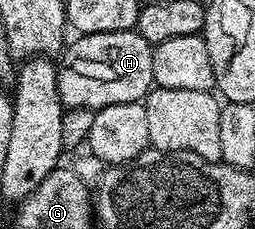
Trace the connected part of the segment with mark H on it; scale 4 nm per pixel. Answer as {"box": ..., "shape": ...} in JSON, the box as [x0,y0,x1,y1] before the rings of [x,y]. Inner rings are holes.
{"box":[57,29,155,111],"shape":[[[134,29],[111,33],[83,33],[74,38],[74,42],[71,40],[63,48],[57,62],[58,90],[66,109],[97,111],[116,103],[142,101],[155,88],[152,75],[154,46]]]}

